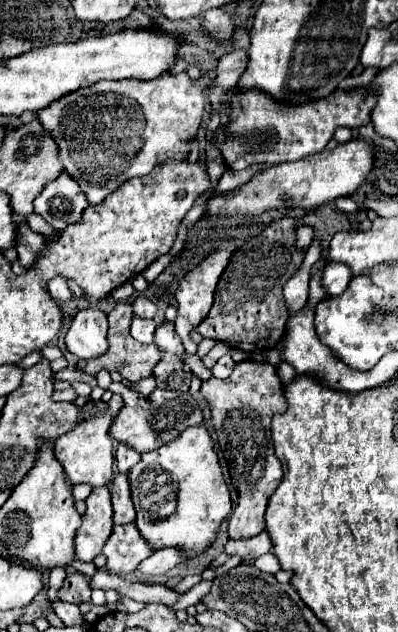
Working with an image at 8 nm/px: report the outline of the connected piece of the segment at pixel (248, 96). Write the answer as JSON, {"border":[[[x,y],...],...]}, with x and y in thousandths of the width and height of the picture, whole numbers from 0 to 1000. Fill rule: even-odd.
{"border":[[[595,68],[580,84],[565,84],[550,93],[540,134],[530,134],[530,141],[525,141],[525,160],[535,166],[535,176],[555,176],[555,182],[565,182],[565,176],[550,169],[555,150],[560,150],[560,144],[575,150],[570,182],[585,185],[585,198],[575,201],[580,217],[575,217],[575,229],[565,229],[565,248],[560,252],[580,267],[616,267],[631,258],[711,258],[711,255],[761,252],[761,248],[776,248],[786,242],[812,239],[847,201],[892,204],[892,201],[927,195],[927,179],[937,172],[937,150],[922,150],[917,138],[902,138],[887,144],[847,141],[827,153],[817,153],[817,160],[786,160],[786,166],[741,166],[741,169],[736,166],[686,166],[686,160],[676,160],[676,153],[666,153],[666,147],[646,147],[646,144],[611,147],[606,153],[595,153],[595,128],[601,128],[606,116],[616,112],[616,103],[621,103],[621,81]]]}

